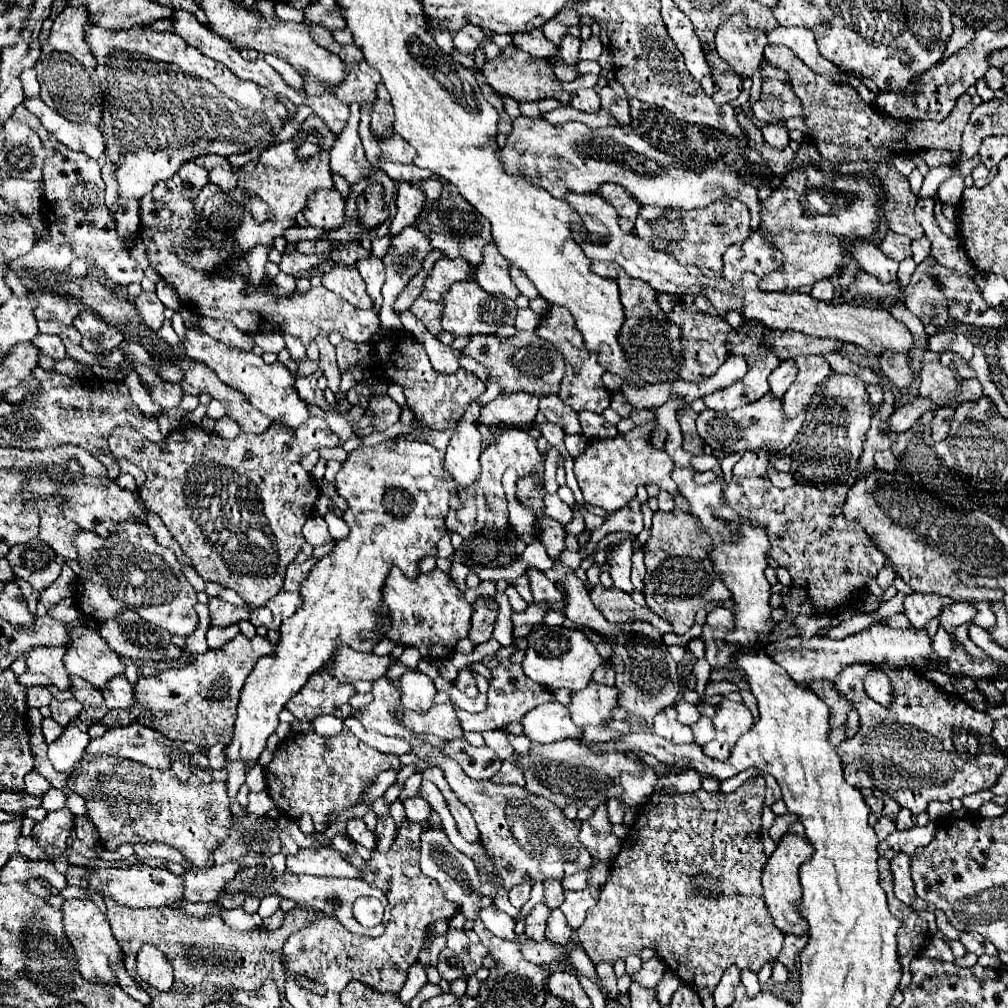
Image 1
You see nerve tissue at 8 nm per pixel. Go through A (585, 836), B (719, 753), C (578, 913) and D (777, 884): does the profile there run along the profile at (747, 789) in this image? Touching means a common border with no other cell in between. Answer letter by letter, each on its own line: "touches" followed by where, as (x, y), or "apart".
A: touches (617, 854)
B: apart
C: touches (588, 909)
D: touches (766, 903)

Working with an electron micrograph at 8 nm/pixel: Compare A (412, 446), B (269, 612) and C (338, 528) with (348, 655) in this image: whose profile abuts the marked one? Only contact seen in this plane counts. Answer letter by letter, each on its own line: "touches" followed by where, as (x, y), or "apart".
A: touches (350, 648)
B: apart
C: apart

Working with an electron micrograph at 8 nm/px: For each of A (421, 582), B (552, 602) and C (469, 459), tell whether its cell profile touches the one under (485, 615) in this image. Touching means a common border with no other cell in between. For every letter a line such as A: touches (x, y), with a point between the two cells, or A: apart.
A: touches (471, 620)
B: apart
C: apart

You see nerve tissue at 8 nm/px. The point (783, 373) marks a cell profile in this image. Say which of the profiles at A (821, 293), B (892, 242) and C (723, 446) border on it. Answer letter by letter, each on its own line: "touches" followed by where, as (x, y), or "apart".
A: apart
B: apart
C: touches (774, 396)

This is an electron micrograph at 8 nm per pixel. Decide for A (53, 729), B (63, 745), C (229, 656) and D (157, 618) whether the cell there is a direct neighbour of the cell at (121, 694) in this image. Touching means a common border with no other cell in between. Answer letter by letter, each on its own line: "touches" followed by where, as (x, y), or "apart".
A: apart
B: apart
C: touches (130, 705)
D: apart

